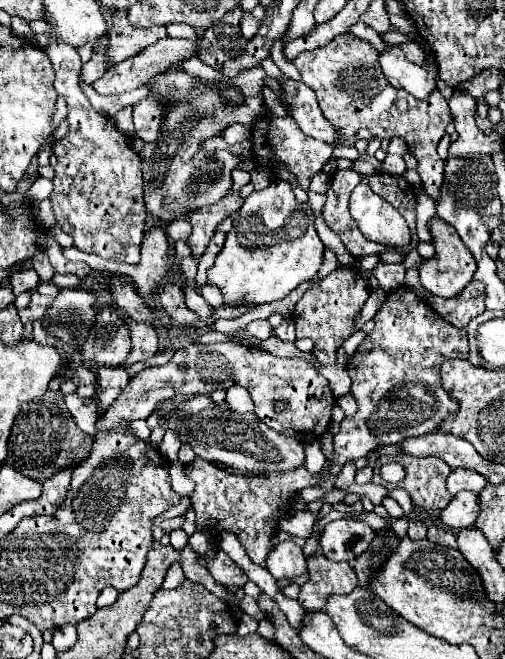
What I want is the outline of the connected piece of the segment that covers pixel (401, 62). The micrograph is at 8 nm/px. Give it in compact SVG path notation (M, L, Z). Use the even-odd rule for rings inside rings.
M391 45L389 51L381 53L379 63L383 67L387 81L395 89L409 91L415 99L427 99L427 95L437 89L435 63L427 65L409 63L397 45Z

